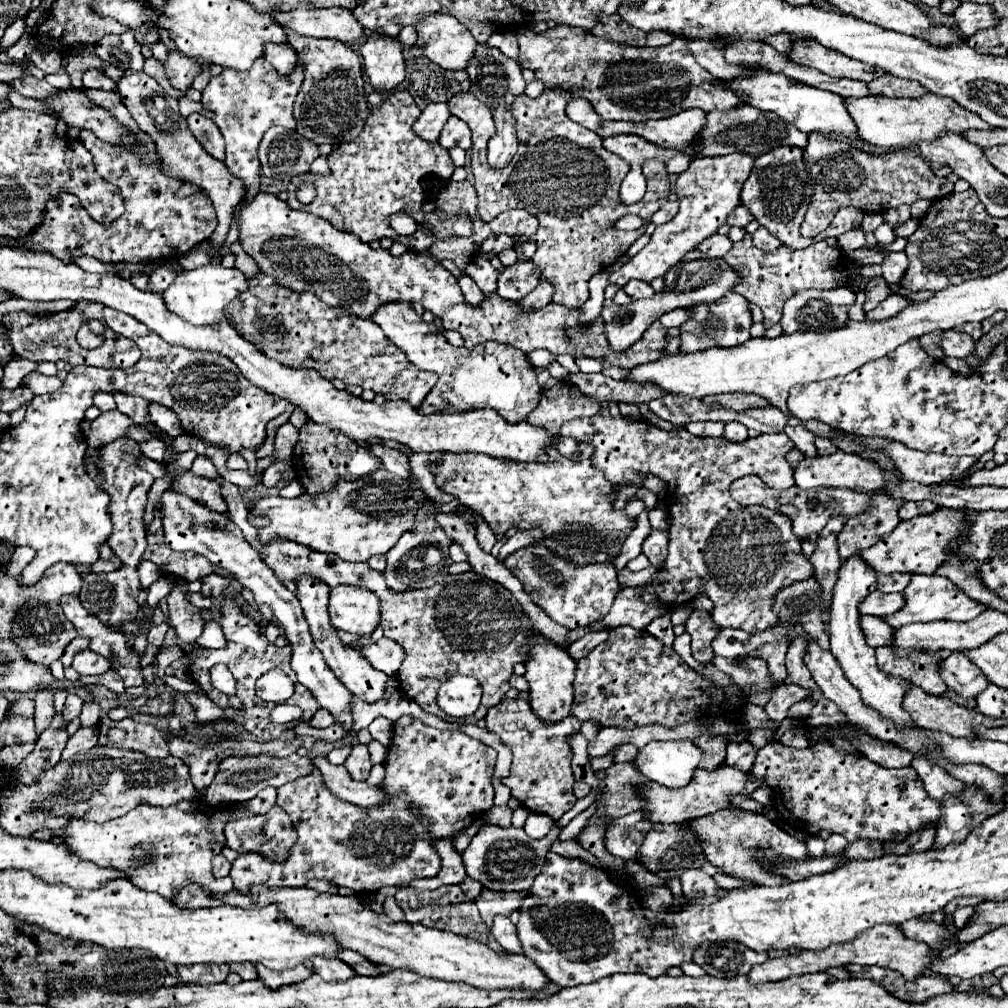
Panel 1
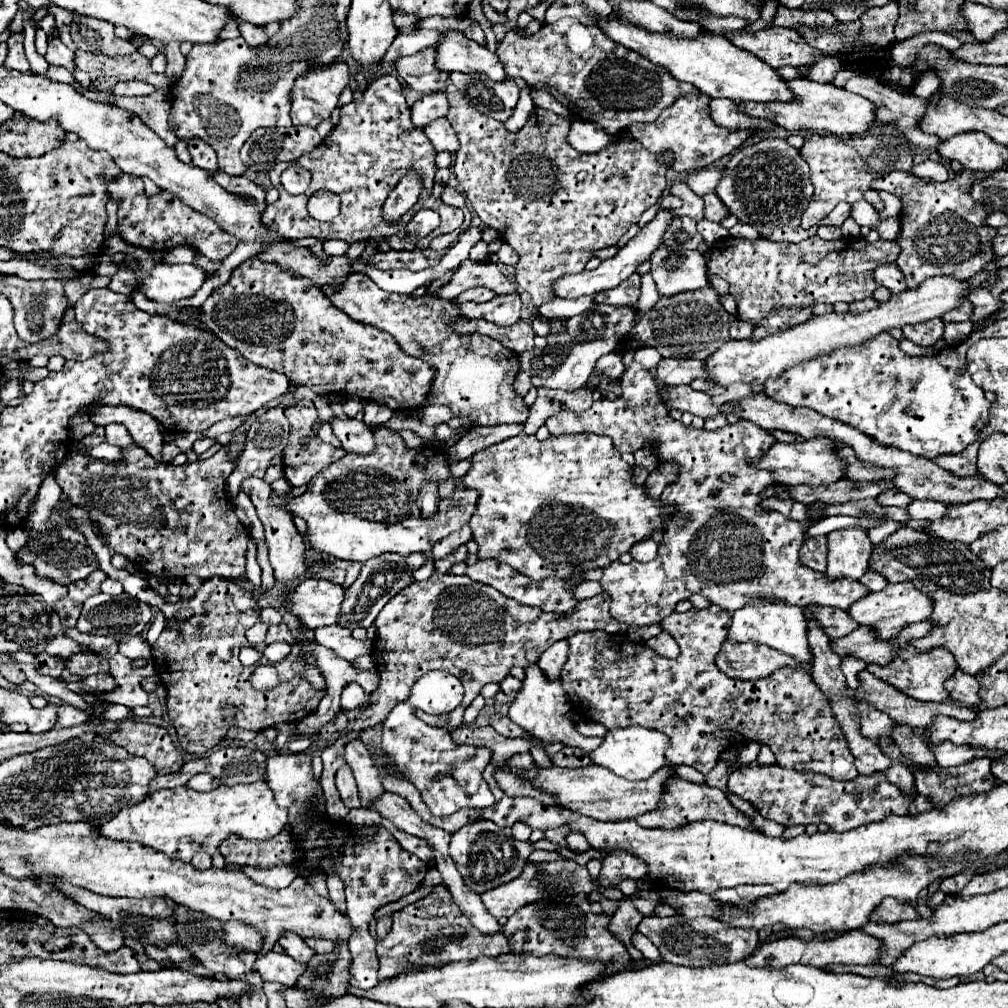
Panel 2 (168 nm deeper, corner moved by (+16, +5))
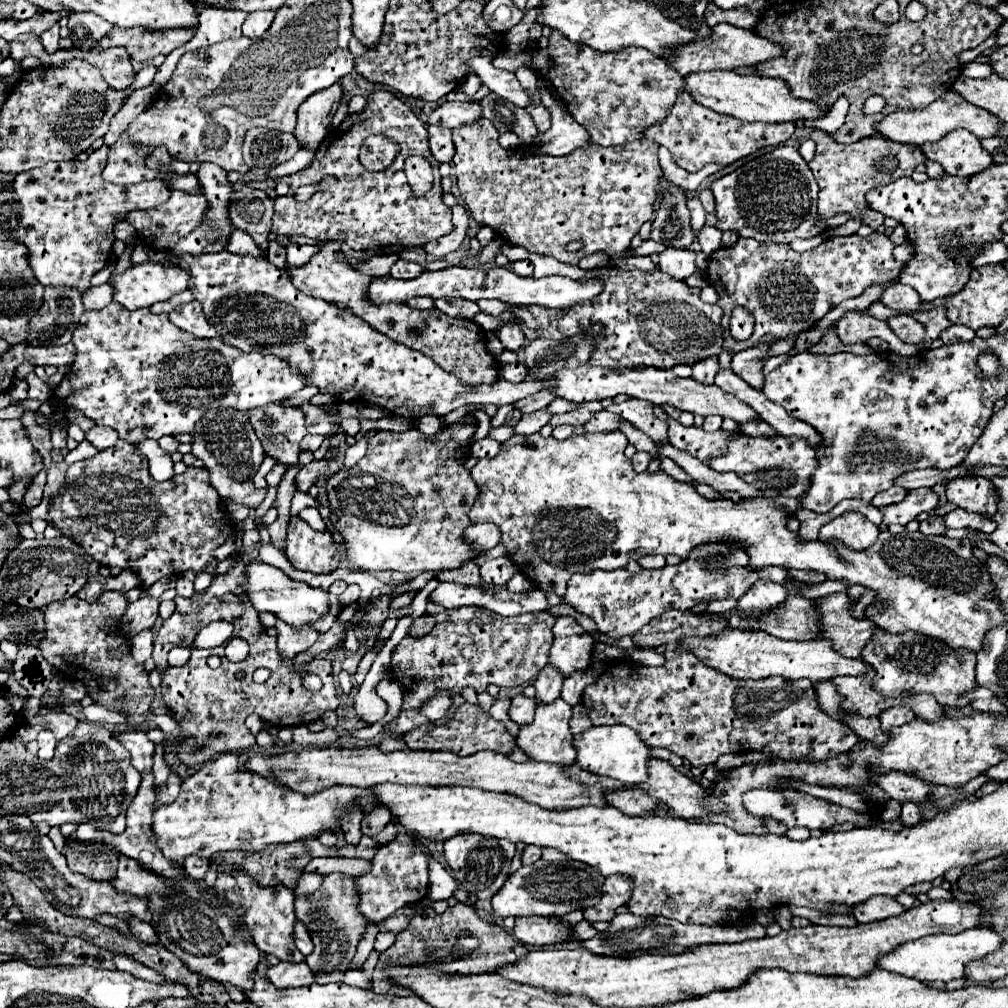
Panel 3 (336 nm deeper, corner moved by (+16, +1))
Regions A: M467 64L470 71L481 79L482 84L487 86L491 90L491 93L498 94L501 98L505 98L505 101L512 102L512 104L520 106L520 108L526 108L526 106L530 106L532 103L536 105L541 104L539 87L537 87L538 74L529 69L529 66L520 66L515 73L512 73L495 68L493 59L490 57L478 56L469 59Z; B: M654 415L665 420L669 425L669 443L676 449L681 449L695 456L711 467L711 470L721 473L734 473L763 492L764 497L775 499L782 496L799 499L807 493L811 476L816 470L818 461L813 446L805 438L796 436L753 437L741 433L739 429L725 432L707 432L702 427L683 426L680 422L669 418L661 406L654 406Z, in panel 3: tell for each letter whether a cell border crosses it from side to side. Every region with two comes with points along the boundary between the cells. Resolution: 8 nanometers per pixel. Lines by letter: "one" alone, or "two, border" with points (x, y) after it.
A: two, border (515, 73), (517, 81), (533, 102)
B: two, border (741, 434), (735, 434), (727, 442), (726, 450), (713, 457), (707, 464)

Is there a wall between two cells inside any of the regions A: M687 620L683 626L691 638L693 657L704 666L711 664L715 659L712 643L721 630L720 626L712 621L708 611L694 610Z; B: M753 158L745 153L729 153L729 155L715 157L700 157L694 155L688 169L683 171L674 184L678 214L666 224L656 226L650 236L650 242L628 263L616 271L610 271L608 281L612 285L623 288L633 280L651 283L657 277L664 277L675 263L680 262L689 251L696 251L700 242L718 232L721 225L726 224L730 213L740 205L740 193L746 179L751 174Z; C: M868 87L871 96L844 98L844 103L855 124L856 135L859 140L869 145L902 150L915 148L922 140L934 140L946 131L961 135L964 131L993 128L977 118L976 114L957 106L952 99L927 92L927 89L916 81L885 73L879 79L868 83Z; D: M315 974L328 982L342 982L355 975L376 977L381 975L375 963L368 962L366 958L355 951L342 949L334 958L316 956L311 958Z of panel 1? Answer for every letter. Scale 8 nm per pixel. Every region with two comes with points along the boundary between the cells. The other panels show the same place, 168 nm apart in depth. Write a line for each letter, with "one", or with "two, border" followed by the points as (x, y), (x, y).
A: one
B: one
C: two, border (927, 92), (917, 97), (892, 97), (871, 94)
D: two, border (336, 957), (345, 962), (357, 974)

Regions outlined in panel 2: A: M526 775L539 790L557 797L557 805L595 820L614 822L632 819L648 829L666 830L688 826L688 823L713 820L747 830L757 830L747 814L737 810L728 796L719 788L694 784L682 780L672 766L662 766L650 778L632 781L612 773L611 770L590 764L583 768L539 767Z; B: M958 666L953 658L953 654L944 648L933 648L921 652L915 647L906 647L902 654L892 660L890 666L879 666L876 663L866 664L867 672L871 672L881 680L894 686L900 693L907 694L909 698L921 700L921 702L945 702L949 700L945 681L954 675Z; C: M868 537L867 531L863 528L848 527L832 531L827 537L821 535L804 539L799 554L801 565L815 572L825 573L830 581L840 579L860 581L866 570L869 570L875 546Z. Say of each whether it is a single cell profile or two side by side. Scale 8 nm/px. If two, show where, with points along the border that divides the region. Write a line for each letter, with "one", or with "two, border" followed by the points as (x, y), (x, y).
A: two, border (678, 778), (674, 777), (664, 786), (663, 795), (654, 809), (641, 813), (634, 819)
B: one
C: two, border (827, 537), (826, 555), (825, 573)

